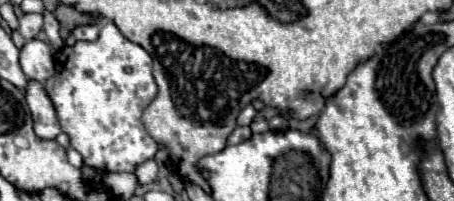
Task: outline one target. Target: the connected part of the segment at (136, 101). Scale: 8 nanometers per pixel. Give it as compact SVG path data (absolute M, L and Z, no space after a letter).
M107 21L101 27L99 39L93 43L77 41L73 47L63 47L57 53L55 75L47 79L45 89L55 105L61 129L69 135L71 147L81 153L83 163L101 171L101 173L121 173L135 171L135 167L147 159L153 159L157 153L157 141L145 131L141 113L155 99L157 83L151 73L151 57L141 47L125 39L115 23Z

